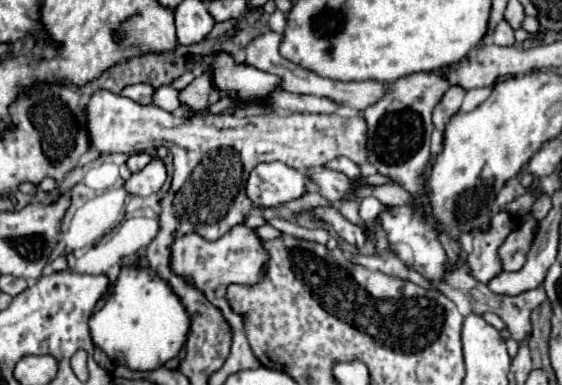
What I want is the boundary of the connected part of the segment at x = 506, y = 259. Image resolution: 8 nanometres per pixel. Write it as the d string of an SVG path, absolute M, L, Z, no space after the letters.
M529 212L525 216L519 216L517 226L509 232L505 242L497 250L503 270L515 272L515 270L523 268L523 264L527 260L527 252L531 248L533 232L537 227L538 221Z

